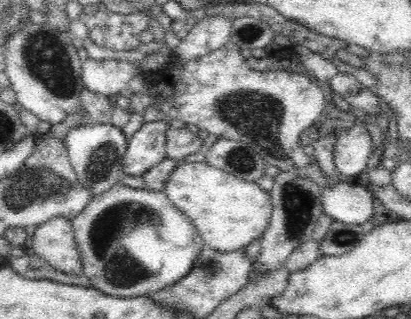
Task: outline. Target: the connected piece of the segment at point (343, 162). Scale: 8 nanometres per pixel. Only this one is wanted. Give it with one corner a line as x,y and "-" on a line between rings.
355,120
350,129
337,136
333,151
336,171
342,178
351,179
366,170
366,162
373,151
372,137
365,124

